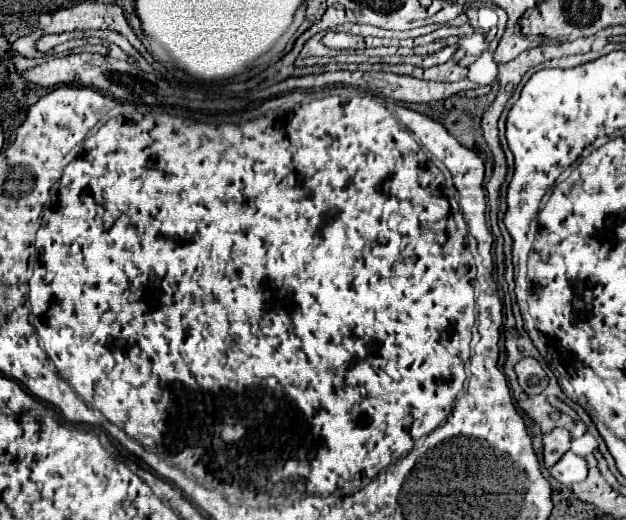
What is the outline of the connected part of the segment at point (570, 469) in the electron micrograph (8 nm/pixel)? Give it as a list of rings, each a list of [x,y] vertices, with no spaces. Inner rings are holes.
[[[567,451],[551,469],[549,473],[563,485],[579,483],[587,477],[587,461],[573,451]]]

